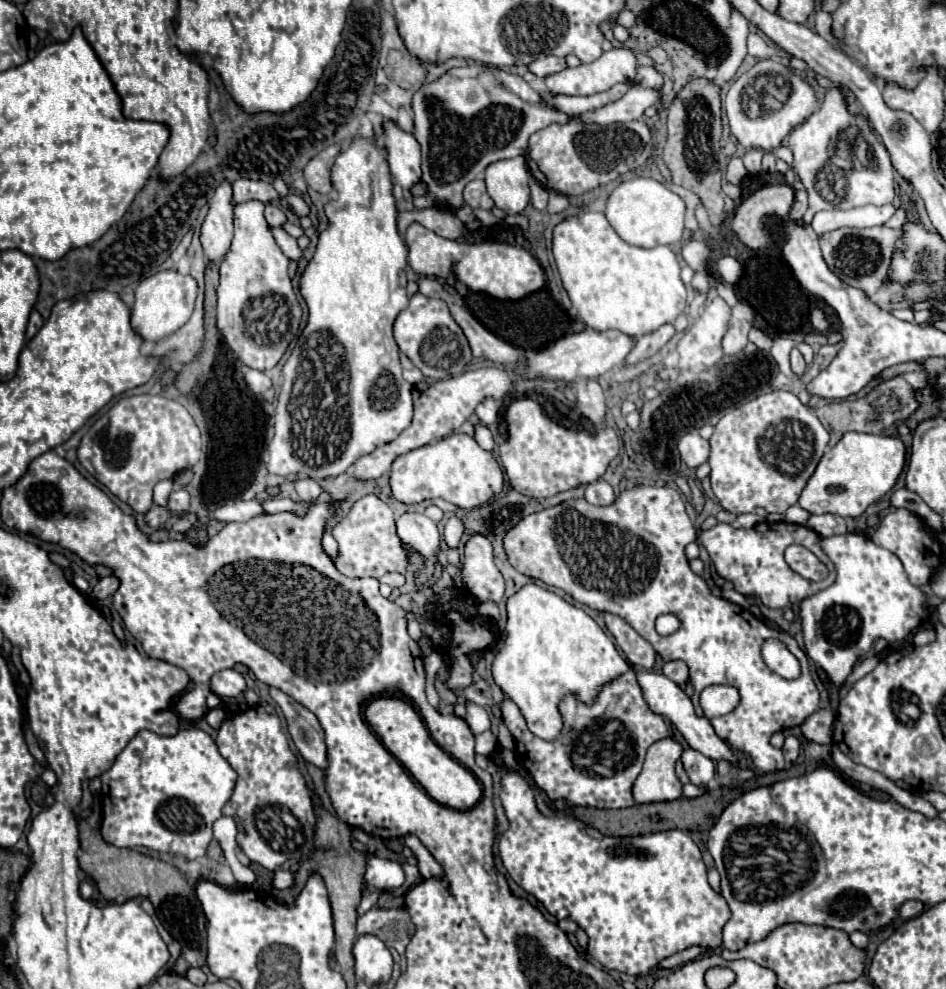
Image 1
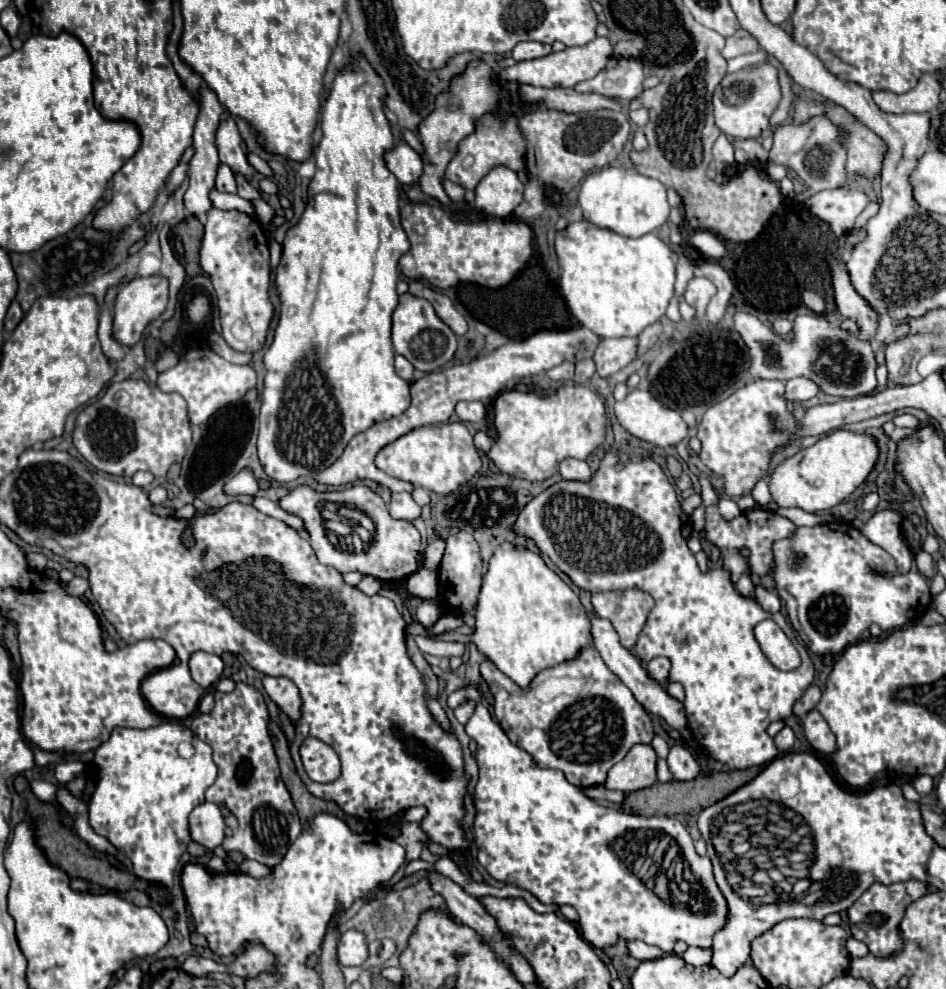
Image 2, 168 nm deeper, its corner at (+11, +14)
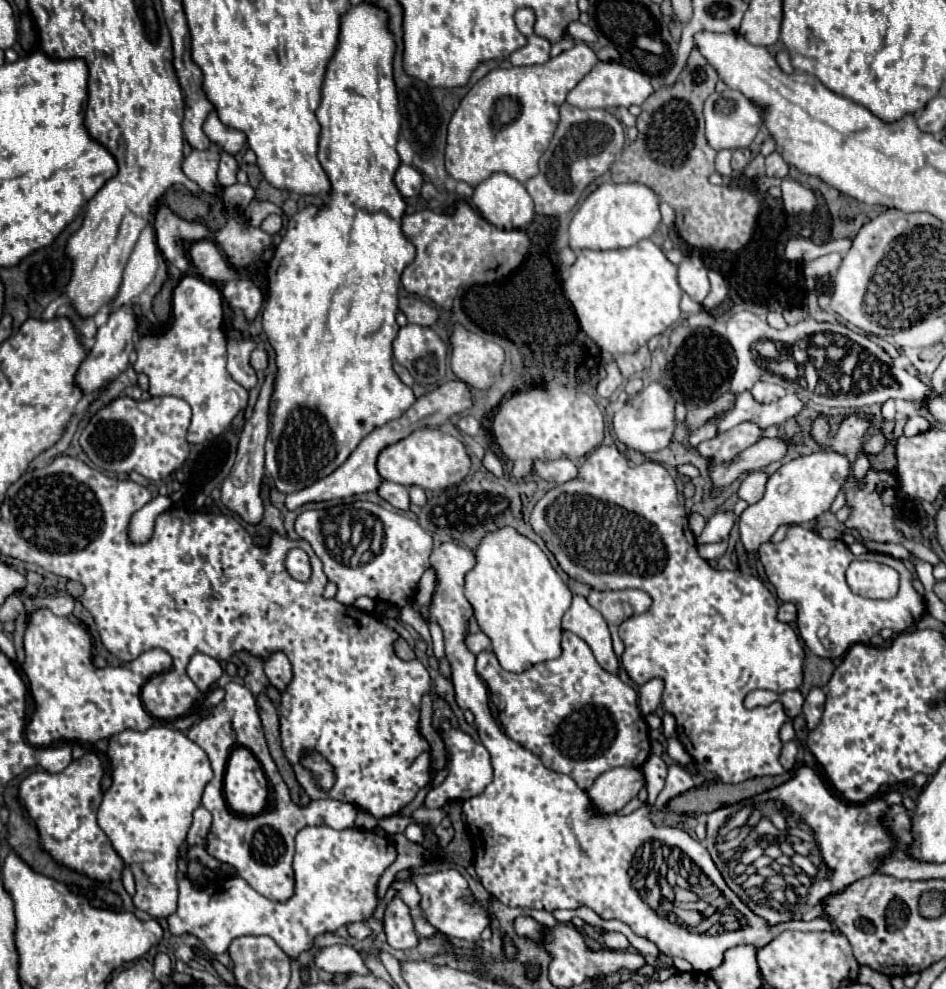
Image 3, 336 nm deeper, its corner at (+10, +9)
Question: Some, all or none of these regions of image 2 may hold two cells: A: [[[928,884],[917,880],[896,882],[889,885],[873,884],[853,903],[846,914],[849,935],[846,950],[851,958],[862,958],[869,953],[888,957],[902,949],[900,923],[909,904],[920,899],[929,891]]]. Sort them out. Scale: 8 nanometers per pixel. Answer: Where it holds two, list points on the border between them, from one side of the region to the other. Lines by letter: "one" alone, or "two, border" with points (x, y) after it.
A: two, border (849, 934), (863, 942), (869, 952)

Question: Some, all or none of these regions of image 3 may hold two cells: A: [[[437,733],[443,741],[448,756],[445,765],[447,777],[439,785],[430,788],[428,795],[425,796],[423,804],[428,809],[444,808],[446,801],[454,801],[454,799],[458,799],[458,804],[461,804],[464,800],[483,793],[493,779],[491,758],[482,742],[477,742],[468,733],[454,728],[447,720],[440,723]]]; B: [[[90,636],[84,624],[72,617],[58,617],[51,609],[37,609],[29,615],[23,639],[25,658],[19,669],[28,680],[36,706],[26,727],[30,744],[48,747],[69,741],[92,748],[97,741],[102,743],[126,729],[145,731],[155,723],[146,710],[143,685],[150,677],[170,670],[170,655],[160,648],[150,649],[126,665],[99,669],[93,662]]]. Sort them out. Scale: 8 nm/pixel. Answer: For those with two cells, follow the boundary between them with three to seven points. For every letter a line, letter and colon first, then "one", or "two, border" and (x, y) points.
A: one
B: one

